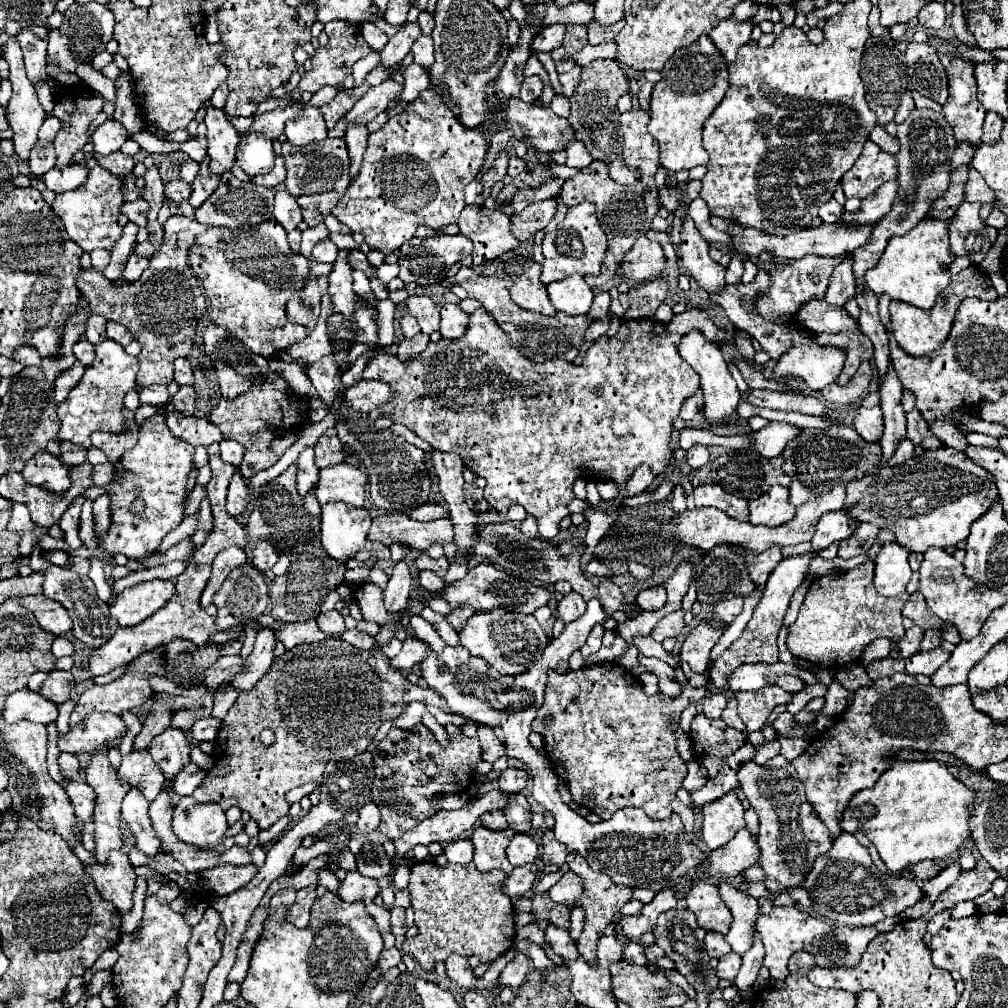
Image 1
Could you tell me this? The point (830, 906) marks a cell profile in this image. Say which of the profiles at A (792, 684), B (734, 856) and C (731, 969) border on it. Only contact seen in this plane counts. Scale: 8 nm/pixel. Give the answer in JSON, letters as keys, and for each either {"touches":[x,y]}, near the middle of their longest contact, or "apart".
{"A":"apart","B":"apart","C":"apart"}

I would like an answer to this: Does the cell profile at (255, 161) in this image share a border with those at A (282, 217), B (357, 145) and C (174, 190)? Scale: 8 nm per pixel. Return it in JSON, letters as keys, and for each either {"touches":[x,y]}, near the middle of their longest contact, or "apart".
{"A":"apart","B":"apart","C":"apart"}

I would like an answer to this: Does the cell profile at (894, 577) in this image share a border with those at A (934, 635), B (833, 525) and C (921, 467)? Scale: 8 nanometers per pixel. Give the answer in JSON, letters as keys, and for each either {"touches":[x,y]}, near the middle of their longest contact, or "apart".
{"A":"apart","B":"apart","C":{"touches":[902,545]}}

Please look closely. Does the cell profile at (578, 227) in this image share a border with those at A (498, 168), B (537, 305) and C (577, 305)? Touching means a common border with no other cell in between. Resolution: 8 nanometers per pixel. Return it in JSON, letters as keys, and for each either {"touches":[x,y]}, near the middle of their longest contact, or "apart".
{"A":"apart","B":{"touches":[540,275]},"C":{"touches":[564,277]}}

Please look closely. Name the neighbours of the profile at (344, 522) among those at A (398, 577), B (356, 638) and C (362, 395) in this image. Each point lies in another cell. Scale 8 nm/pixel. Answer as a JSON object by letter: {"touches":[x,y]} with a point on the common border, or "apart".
{"A":"apart","B":"apart","C":"apart"}

